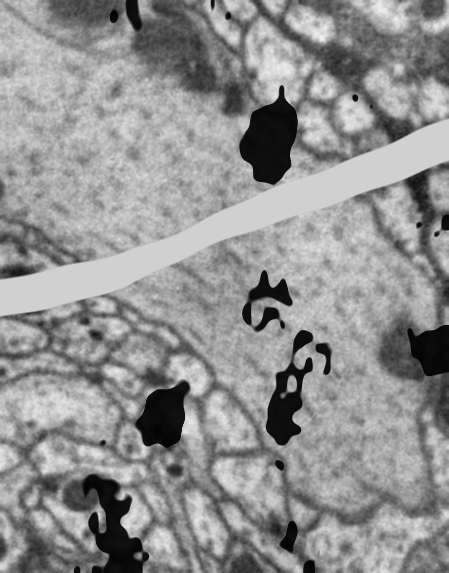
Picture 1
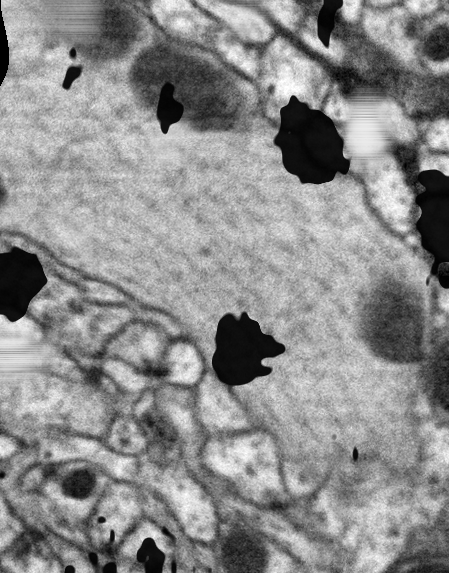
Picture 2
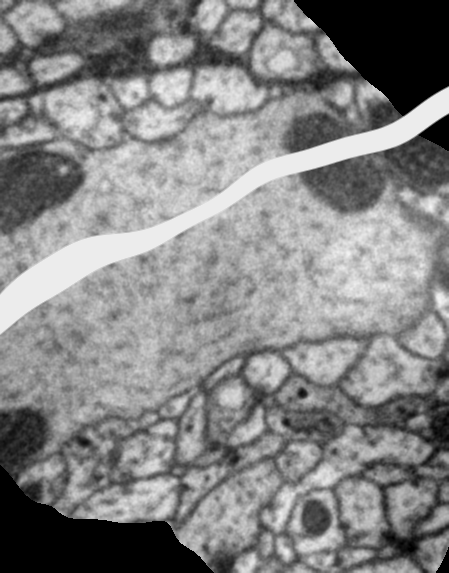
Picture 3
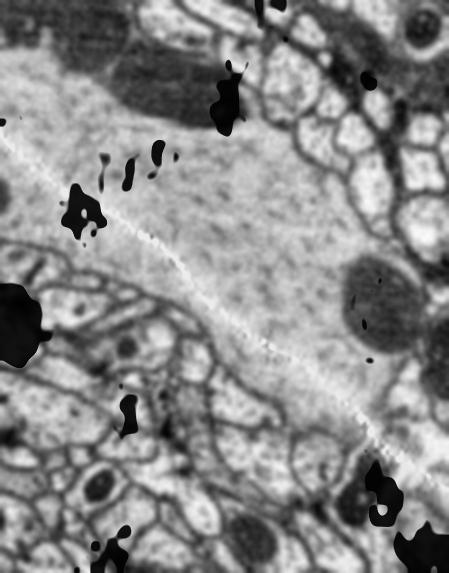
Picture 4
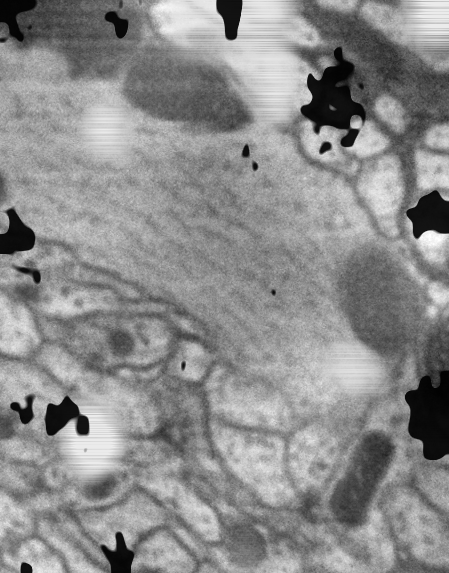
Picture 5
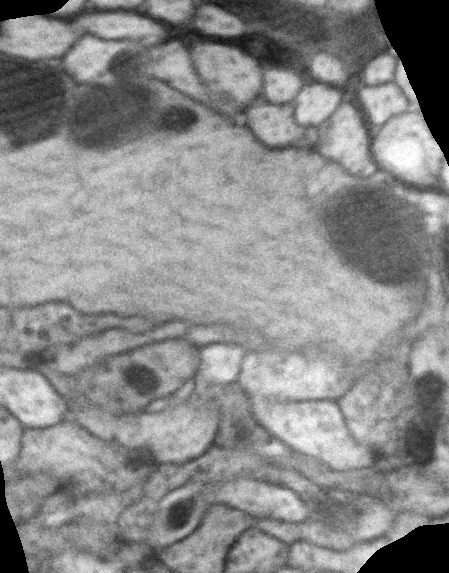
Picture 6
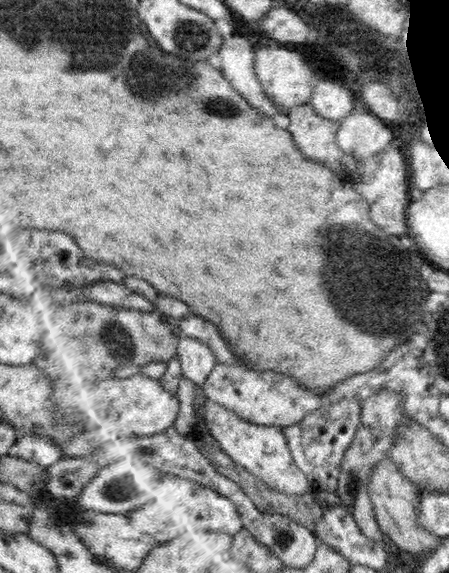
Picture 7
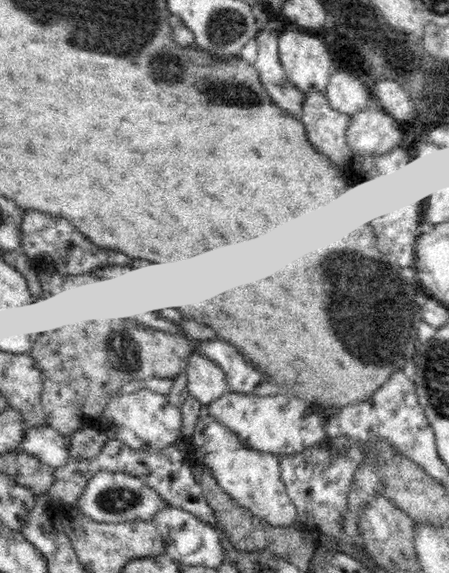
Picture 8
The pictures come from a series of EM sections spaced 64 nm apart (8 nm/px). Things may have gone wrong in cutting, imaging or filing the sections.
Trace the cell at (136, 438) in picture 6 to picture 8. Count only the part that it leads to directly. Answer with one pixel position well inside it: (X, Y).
(147, 421)

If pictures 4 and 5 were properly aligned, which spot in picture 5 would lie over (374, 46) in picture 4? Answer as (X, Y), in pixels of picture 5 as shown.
(388, 56)

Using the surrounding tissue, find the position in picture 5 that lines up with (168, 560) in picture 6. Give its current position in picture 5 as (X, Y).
(83, 521)

